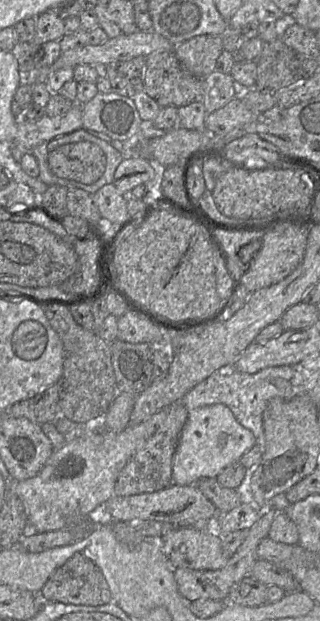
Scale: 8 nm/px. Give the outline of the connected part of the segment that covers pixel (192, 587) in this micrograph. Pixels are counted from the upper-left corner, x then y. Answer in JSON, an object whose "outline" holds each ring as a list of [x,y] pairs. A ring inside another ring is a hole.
{"outline":[[[266,508],[265,510],[261,510],[261,514],[259,518],[254,523],[254,525],[248,530],[248,534],[245,540],[240,545],[240,547],[236,550],[236,552],[228,559],[224,567],[216,570],[195,570],[195,569],[184,568],[184,567],[175,568],[174,575],[175,575],[175,580],[180,594],[186,599],[188,599],[190,602],[193,602],[196,600],[204,600],[204,599],[212,599],[212,600],[227,602],[228,595],[232,586],[238,581],[240,581],[241,579],[243,579],[245,576],[250,575],[252,567],[255,564],[256,560],[258,559],[256,555],[257,547],[260,541],[265,537],[267,537],[271,524],[278,512],[283,512],[283,511],[277,511],[273,508]]]}

